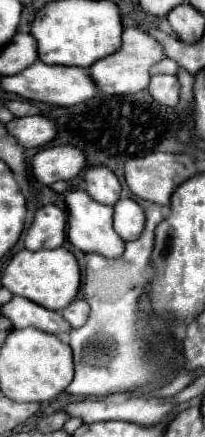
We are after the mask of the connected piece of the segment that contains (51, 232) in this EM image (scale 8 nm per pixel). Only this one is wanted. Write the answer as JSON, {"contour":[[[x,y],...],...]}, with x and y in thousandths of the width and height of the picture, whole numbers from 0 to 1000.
{"contour":[[[215,469],[166,487],[166,510],[127,533],[127,570],[195,574],[195,570],[273,570],[302,565],[322,547],[322,487],[273,469]]]}

